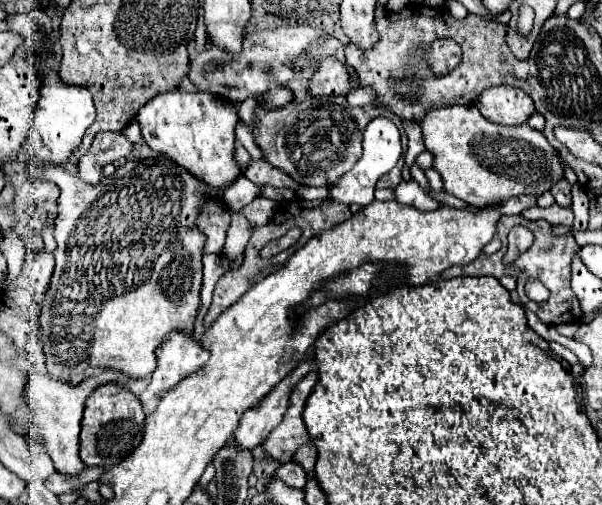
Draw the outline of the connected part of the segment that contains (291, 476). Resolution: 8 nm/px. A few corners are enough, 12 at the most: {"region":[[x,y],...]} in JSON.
{"region":[[289,461],[281,465],[275,479],[293,489],[307,483],[301,465]]}

